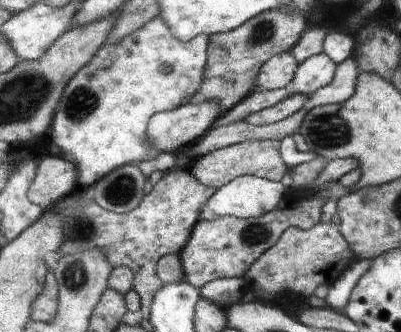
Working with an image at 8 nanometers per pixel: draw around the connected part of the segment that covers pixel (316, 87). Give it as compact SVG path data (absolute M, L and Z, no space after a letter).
M324 53L308 57L303 63L299 63L295 79L289 86L293 88L294 93L310 96L332 83L336 68L336 63Z

